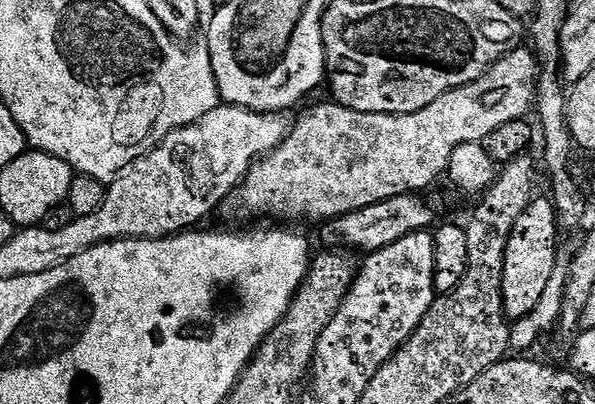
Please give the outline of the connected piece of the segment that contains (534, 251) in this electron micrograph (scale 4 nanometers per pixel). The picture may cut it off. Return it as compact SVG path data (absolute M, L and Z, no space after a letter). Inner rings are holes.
M534 197L527 209L523 209L523 217L515 221L515 229L511 229L503 257L503 305L506 319L516 321L527 317L531 309L539 305L539 297L543 297L547 281L551 281L551 273L558 267L557 235L557 210L553 208L552 198Z

